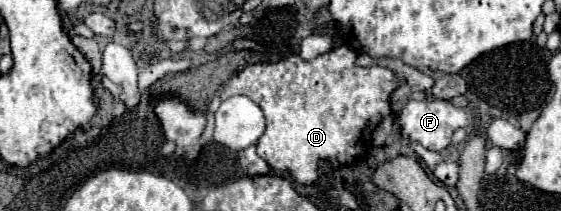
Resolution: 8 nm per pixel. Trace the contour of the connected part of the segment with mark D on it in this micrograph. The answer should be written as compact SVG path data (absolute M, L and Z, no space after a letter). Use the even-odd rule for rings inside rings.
M348 45L332 49L316 57L314 61L302 61L298 55L286 57L278 63L256 63L246 67L242 73L232 77L224 89L222 99L230 95L246 95L254 103L260 105L266 117L266 131L258 139L258 155L276 171L288 171L300 185L312 185L318 179L318 167L322 161L332 161L334 169L338 165L354 163L354 159L366 153L368 141L376 125L390 115L390 95L396 91L404 81L398 81L396 75L386 67L358 67L356 65L356 51ZM370 123L370 137L364 133L366 125Z

